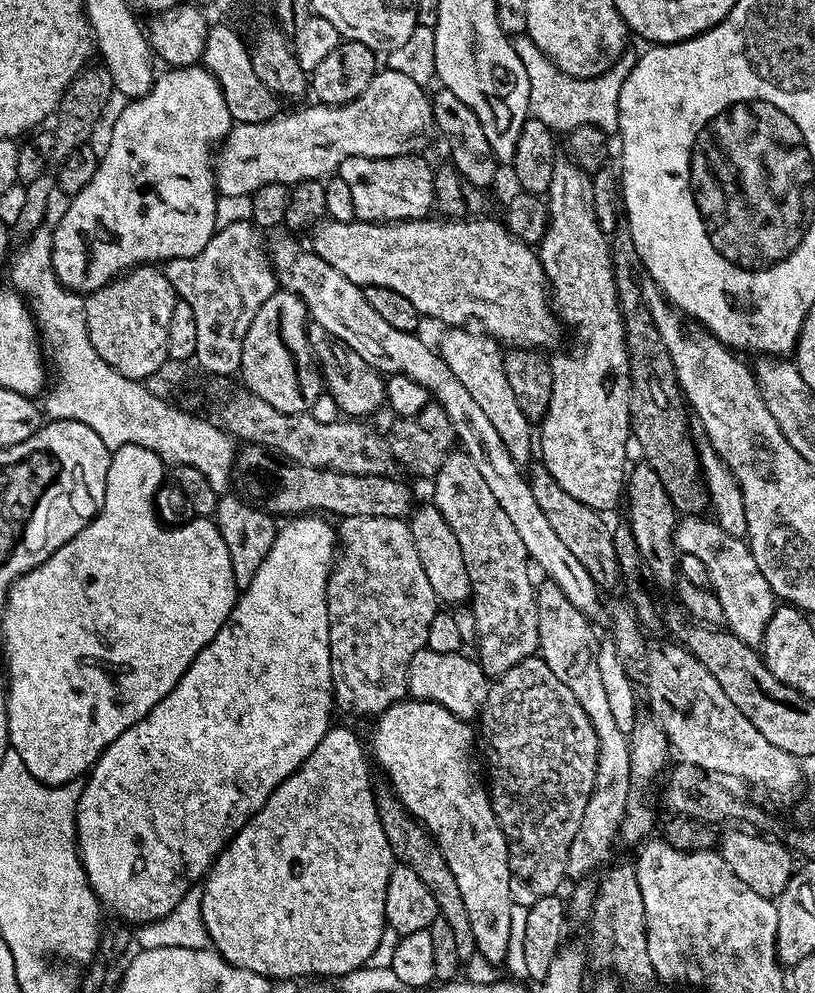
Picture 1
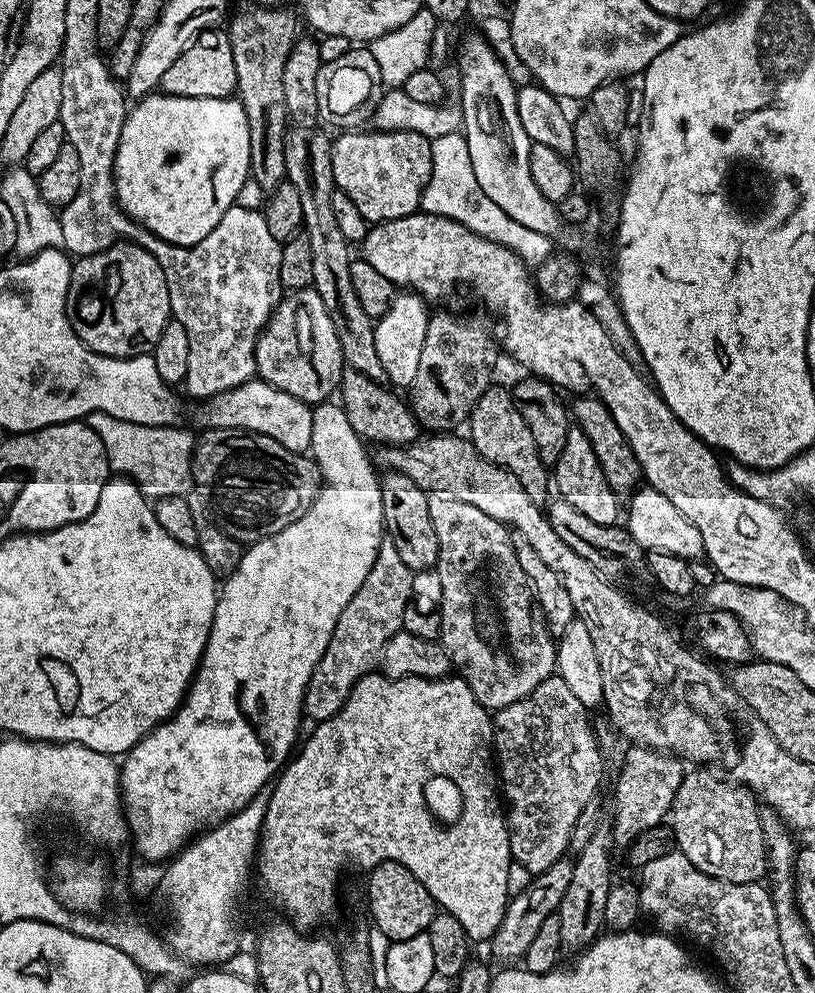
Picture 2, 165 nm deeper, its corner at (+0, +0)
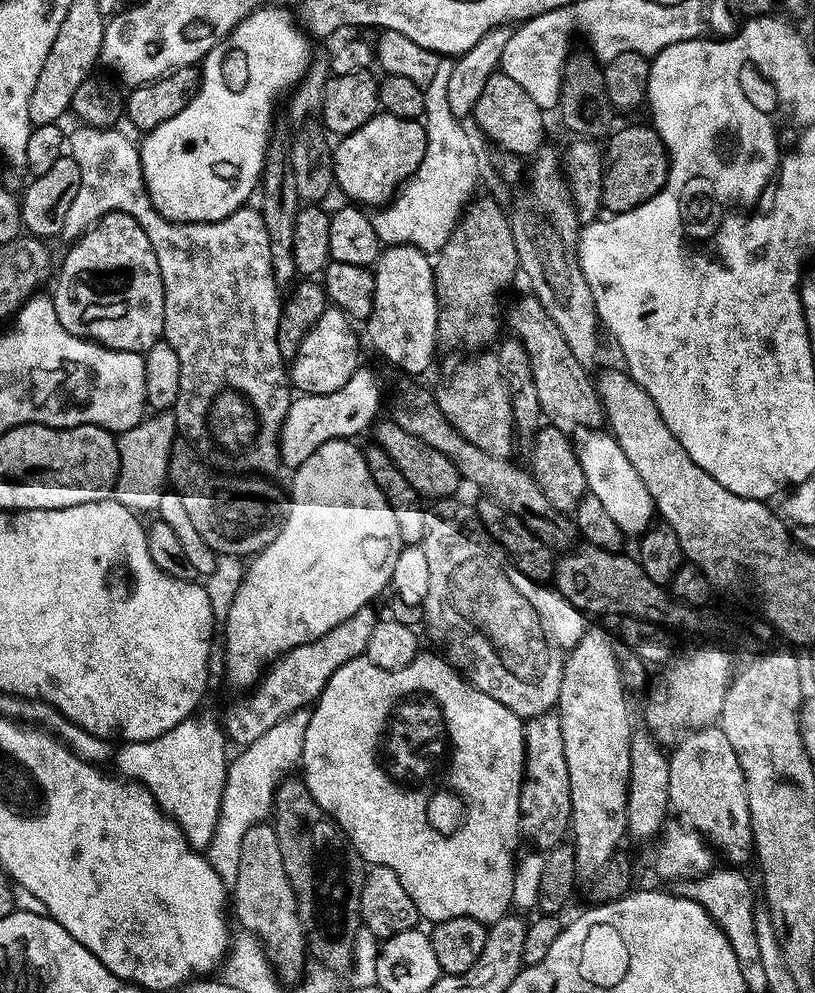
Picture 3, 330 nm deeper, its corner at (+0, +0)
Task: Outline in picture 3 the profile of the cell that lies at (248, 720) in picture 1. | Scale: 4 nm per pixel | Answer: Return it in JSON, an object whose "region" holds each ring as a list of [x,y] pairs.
{"region":[[[351,439],[326,442],[318,446],[318,450],[314,450],[314,454],[310,454],[310,458],[306,458],[306,462],[302,462],[302,466],[291,473],[292,496],[290,492],[290,503],[286,508],[284,524],[277,531],[274,542],[270,542],[270,546],[266,546],[247,561],[248,569],[244,572],[244,581],[237,586],[236,593],[233,594],[232,601],[228,604],[228,617],[224,620],[224,672],[228,675],[229,682],[236,688],[242,687],[243,684],[255,685],[269,662],[279,660],[291,648],[297,648],[310,643],[311,640],[322,638],[330,630],[334,630],[334,626],[346,622],[346,618],[350,618],[358,610],[371,605],[372,599],[392,583],[394,562],[398,562],[398,554],[402,547],[398,534],[398,518],[394,509],[388,505],[388,500],[382,494],[382,490],[374,486],[374,478],[370,478],[364,452],[356,449],[352,444],[355,443]]]}

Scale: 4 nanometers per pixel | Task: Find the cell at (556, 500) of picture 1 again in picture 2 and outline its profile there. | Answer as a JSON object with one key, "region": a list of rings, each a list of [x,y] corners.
{"region":[[[488,387],[482,394],[482,398],[478,398],[478,402],[468,418],[466,432],[469,433],[467,432],[467,435],[470,437],[472,445],[487,460],[497,464],[499,468],[505,468],[510,474],[514,474],[514,478],[518,478],[518,482],[522,482],[522,490],[526,490],[526,494],[530,494],[533,502],[543,505],[549,499],[549,469],[538,458],[538,446],[534,442],[534,434],[530,434],[530,426],[526,426],[511,391],[507,387],[505,389],[496,387]]]}

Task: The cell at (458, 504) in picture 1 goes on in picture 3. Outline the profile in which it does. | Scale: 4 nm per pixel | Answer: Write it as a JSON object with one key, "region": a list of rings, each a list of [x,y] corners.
{"region":[[[449,498],[446,500],[437,500],[426,511],[426,534],[424,535],[424,543],[422,545],[426,554],[426,562],[430,569],[430,590],[426,590],[426,598],[422,605],[422,624],[428,627],[428,636],[437,644],[439,651],[443,653],[449,664],[464,677],[468,683],[474,685],[478,690],[482,690],[482,694],[490,694],[490,698],[494,698],[494,702],[502,702],[502,706],[506,706],[506,710],[510,710],[516,716],[521,718],[531,718],[540,716],[543,712],[553,711],[557,707],[560,698],[560,687],[562,686],[562,670],[564,669],[564,656],[561,649],[553,644],[548,636],[548,632],[542,626],[542,618],[539,610],[536,609],[533,597],[527,596],[534,588],[534,581],[526,578],[515,566],[512,565],[508,558],[508,553],[504,547],[492,537],[484,528],[483,522],[476,514],[476,509],[471,503],[463,504],[460,498]]]}

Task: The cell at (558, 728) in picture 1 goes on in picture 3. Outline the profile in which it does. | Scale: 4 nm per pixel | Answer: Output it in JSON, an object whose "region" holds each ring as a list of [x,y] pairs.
{"region":[[[555,711],[533,716],[524,725],[524,780],[520,783],[520,831],[529,845],[540,850],[556,847],[565,839],[572,819],[570,778],[562,746],[560,718]]]}

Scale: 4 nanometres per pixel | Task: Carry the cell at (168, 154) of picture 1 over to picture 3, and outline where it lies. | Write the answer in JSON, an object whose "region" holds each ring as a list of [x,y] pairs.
{"region":[[[261,6],[247,16],[245,20],[239,20],[236,27],[232,29],[232,33],[224,36],[216,45],[209,50],[208,55],[202,61],[202,67],[199,69],[200,82],[194,94],[194,98],[190,98],[190,102],[182,110],[178,110],[178,114],[174,114],[174,118],[166,118],[166,122],[162,122],[153,132],[147,133],[139,141],[140,161],[142,162],[142,174],[144,175],[144,185],[148,188],[150,198],[154,202],[156,208],[163,214],[167,220],[173,220],[179,224],[209,224],[210,222],[218,222],[222,218],[226,218],[230,214],[234,214],[240,208],[245,207],[249,203],[248,200],[252,196],[252,191],[257,191],[258,185],[261,183],[264,175],[264,159],[268,153],[268,141],[270,133],[273,131],[272,124],[272,100],[276,100],[280,96],[283,88],[295,89],[300,81],[304,79],[308,73],[308,66],[312,62],[314,55],[313,41],[307,32],[303,31],[301,25],[297,23],[292,16],[284,8],[267,8]]]}

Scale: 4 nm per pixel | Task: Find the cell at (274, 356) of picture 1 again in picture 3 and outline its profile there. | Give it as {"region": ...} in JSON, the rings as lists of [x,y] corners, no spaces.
{"region":[[[329,307],[314,322],[314,330],[302,338],[302,346],[298,346],[298,354],[290,362],[290,384],[297,393],[305,396],[318,394],[334,394],[334,390],[342,390],[346,382],[361,367],[360,340],[356,337],[353,321],[340,308]]]}

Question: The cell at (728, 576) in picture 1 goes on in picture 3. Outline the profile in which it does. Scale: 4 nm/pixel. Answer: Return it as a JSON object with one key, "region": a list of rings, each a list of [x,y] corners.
{"region":[[[588,430],[581,436],[584,437],[578,440],[576,456],[580,460],[582,474],[586,474],[590,495],[602,502],[610,518],[618,522],[625,534],[639,537],[652,527],[657,515],[656,504],[650,498],[650,490],[646,490],[646,482],[638,478],[638,470],[634,470],[630,458],[626,458],[626,450],[622,450],[615,436],[604,430]]]}

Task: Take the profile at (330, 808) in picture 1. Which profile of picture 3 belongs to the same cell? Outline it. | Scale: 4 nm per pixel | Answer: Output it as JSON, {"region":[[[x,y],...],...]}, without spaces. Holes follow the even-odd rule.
{"region":[[[427,650],[421,651],[406,666],[395,668],[394,670],[386,670],[374,666],[374,662],[370,662],[366,658],[351,660],[342,666],[338,666],[338,670],[334,670],[334,674],[326,686],[322,690],[322,694],[316,699],[314,707],[311,709],[312,717],[310,718],[310,726],[306,726],[306,742],[302,750],[302,758],[300,764],[304,773],[302,779],[308,792],[314,798],[314,802],[318,802],[326,815],[331,816],[335,820],[336,825],[348,835],[348,840],[358,850],[358,854],[369,865],[381,864],[382,866],[390,866],[390,870],[394,870],[394,874],[398,874],[398,879],[402,882],[402,887],[406,889],[406,894],[410,894],[410,898],[414,898],[414,906],[418,906],[421,917],[425,921],[435,922],[445,920],[446,918],[458,918],[459,916],[469,916],[475,920],[481,920],[485,926],[491,926],[494,921],[500,920],[503,916],[509,915],[512,908],[512,895],[514,894],[514,870],[518,859],[518,851],[516,847],[522,844],[522,833],[520,831],[520,783],[524,780],[524,725],[525,721],[521,717],[516,716],[510,710],[506,710],[506,706],[502,706],[502,702],[494,702],[494,698],[490,698],[490,694],[482,694],[482,690],[478,690],[474,685],[468,683],[443,655],[435,654],[431,656]],[[438,696],[442,696],[442,704],[444,704],[444,712],[448,718],[448,726],[450,726],[450,738],[448,740],[440,740],[440,702],[438,702],[438,728],[434,730],[434,742],[430,742],[426,746],[426,752],[430,752],[426,758],[416,762],[416,754],[412,760],[400,760],[406,768],[406,772],[378,772],[376,762],[374,760],[374,742],[376,742],[376,734],[380,730],[380,724],[384,720],[384,716],[392,710],[404,710],[410,706],[424,706],[430,700],[438,700]],[[456,760],[454,772],[452,772],[452,792],[450,794],[438,794],[438,798],[428,798],[426,792],[432,790],[434,786],[442,784],[448,774],[450,774],[450,766]]]}

